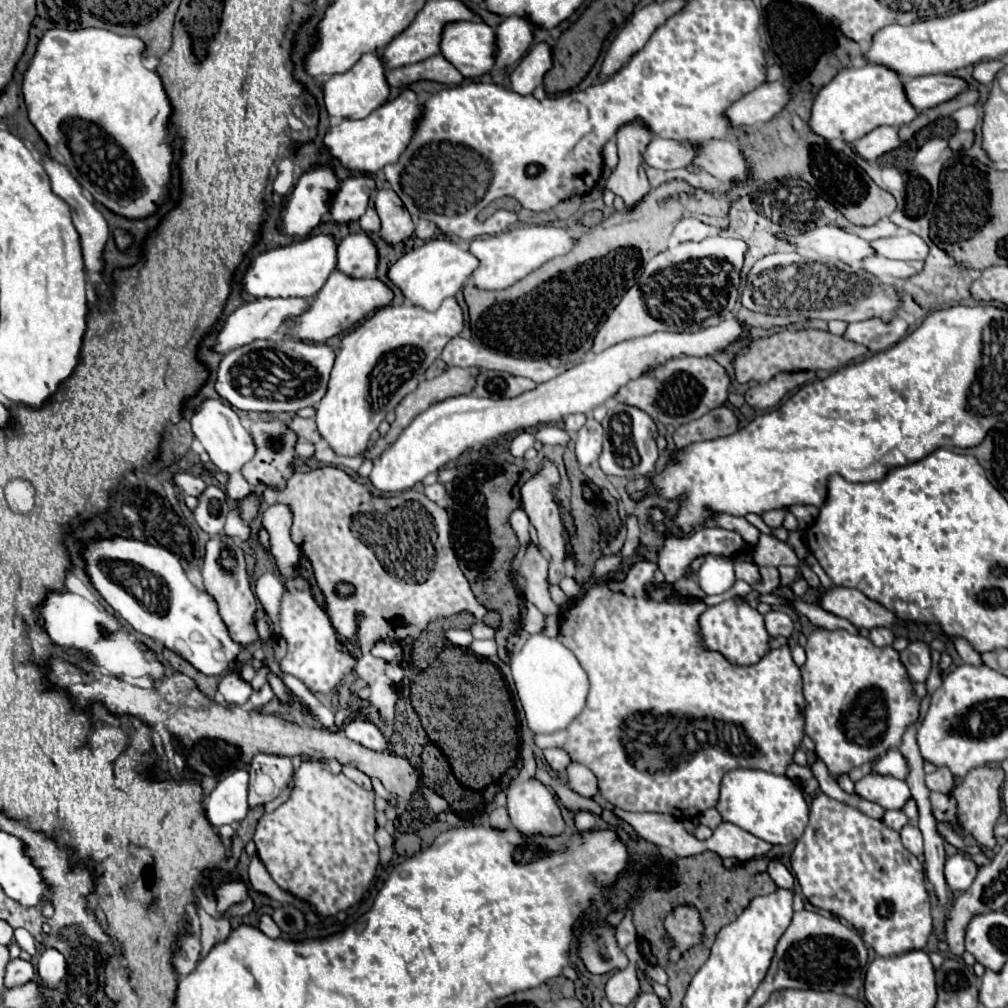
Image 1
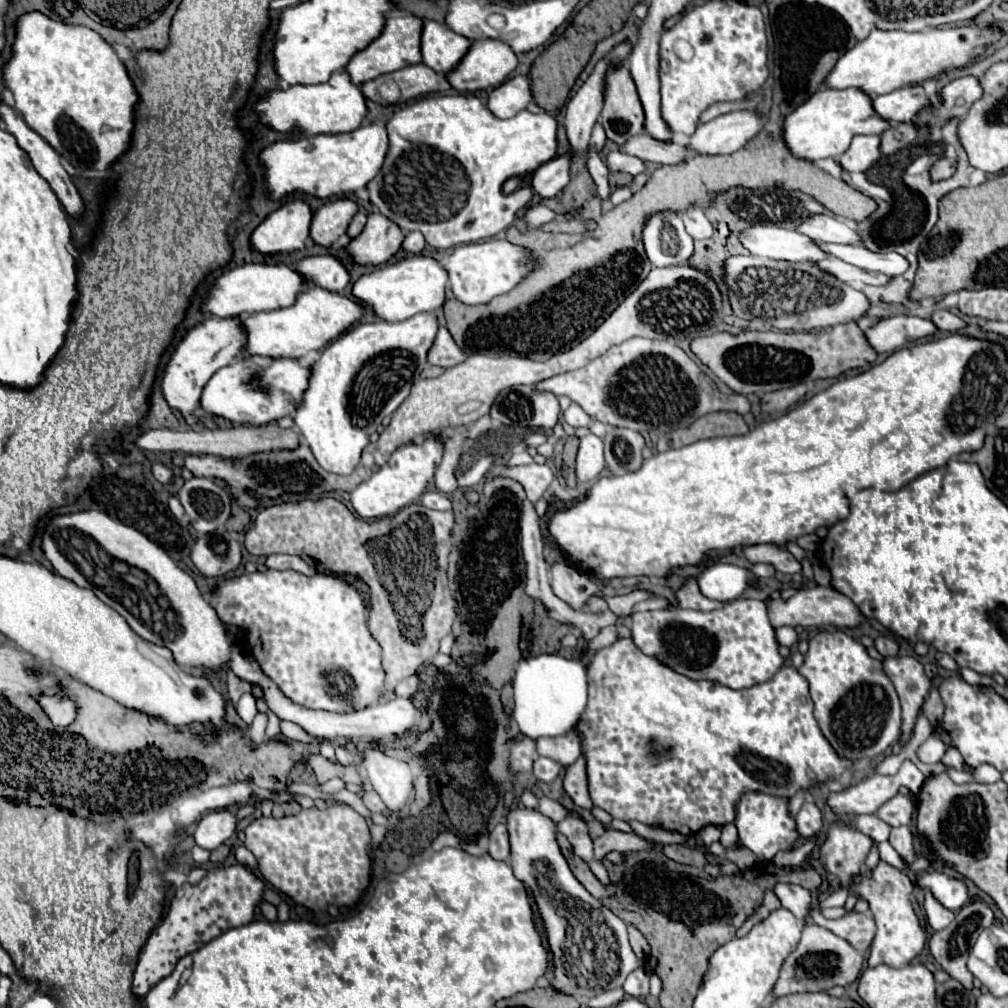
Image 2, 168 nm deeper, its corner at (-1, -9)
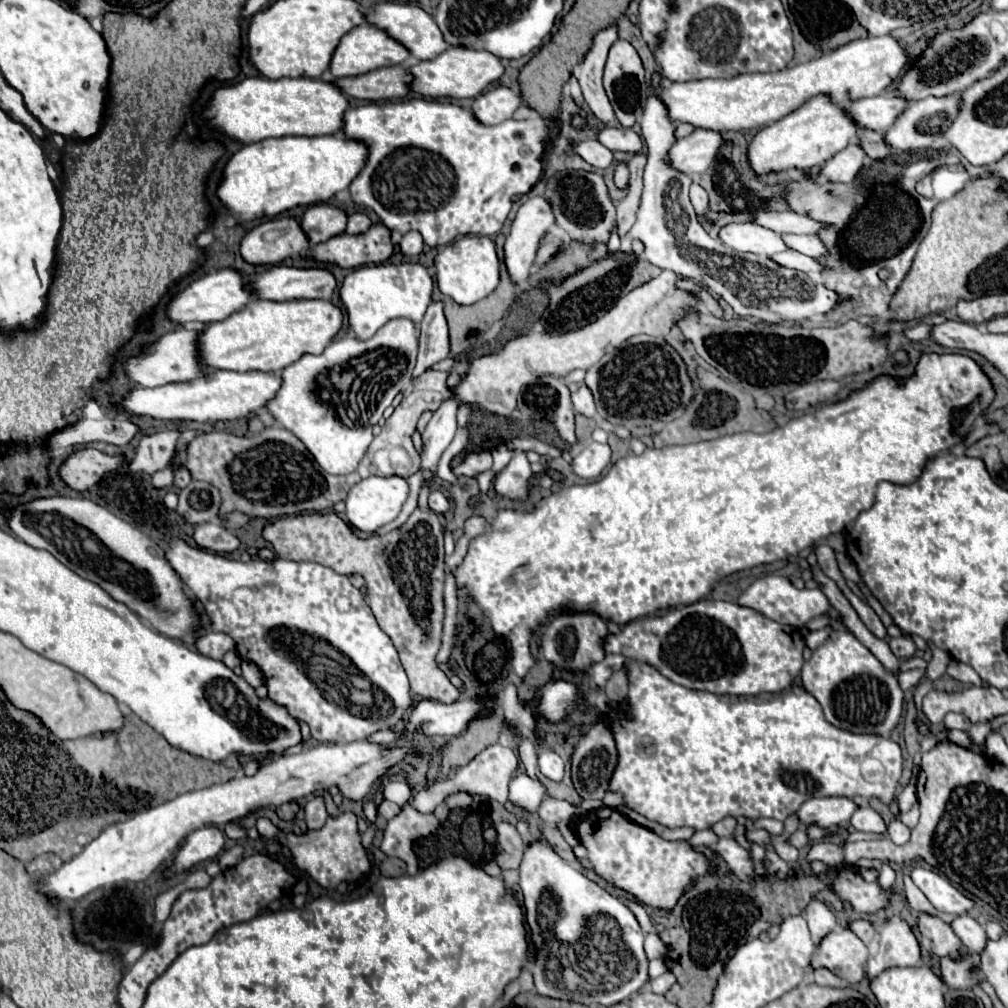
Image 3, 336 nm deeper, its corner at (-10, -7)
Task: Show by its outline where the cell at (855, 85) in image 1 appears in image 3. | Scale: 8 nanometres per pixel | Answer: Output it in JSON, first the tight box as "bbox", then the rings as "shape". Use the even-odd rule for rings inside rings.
{"bbox":[746,97,858,175],"shape":[[[812,97],[780,121],[760,129],[748,145],[746,161],[756,175],[790,169],[808,171],[812,167],[822,167],[828,159],[842,151],[856,137],[856,133],[858,129],[854,129],[854,121],[850,121],[850,117],[846,117],[846,113],[842,113],[842,109],[828,97]]]}

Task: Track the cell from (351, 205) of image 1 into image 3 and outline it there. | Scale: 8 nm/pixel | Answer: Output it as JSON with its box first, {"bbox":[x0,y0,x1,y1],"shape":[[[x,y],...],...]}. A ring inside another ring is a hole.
{"bbox":[300,203,346,245],"shape":[[[320,203],[320,205],[310,205],[304,215],[300,217],[302,231],[310,239],[312,245],[328,241],[334,235],[344,233],[346,229],[346,213],[334,205]]]}

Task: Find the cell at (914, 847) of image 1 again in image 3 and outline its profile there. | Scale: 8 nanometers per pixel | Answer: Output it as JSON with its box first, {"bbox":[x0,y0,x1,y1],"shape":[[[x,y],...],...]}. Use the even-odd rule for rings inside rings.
{"bbox":[888,819,910,845],"shape":[[[894,819],[894,821],[888,823],[888,837],[890,837],[896,845],[904,845],[904,843],[910,839],[910,829],[908,829],[902,821]]]}

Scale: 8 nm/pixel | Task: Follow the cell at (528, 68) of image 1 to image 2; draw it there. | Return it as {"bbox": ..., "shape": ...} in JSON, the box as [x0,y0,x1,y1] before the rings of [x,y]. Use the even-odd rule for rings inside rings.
{"bbox":[487,75,533,119],"shape":[[[515,75],[513,79],[507,79],[503,85],[491,91],[487,107],[493,111],[493,115],[507,119],[523,111],[531,99],[533,93],[529,75]]]}

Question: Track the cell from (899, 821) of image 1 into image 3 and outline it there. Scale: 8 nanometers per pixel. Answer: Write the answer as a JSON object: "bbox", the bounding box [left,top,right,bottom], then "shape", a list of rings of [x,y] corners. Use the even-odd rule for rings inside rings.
{"bbox":[850,807,886,835],"shape":[[[858,807],[854,811],[854,815],[850,817],[850,823],[856,831],[866,831],[866,833],[876,833],[876,835],[886,833],[884,819],[876,811],[872,811],[870,807]]]}

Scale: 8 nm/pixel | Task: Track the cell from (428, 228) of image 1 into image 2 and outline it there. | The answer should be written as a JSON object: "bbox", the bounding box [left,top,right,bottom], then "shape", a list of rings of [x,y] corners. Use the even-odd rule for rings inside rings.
{"bbox":[403,231,425,253],"shape":[[[413,231],[413,233],[407,233],[405,235],[405,241],[403,241],[403,249],[409,251],[409,253],[421,253],[425,247],[425,237],[421,235],[421,231]]]}

